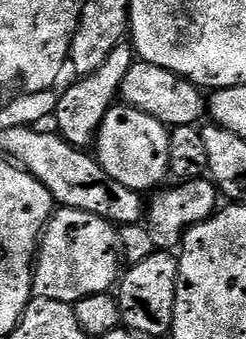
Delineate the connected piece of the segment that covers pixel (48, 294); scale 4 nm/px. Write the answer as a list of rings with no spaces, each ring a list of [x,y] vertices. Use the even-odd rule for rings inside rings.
[[[58,207],[49,217],[37,246],[33,266],[33,295],[39,300],[74,304],[91,294],[103,294],[118,283],[123,272],[118,225],[83,210]]]

